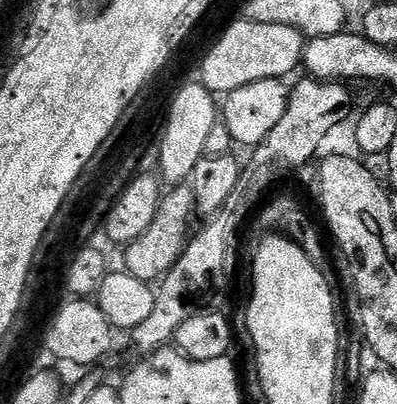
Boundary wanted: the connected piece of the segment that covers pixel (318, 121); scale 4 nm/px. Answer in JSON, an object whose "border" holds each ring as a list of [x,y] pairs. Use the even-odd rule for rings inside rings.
{"border":[[[303,76],[296,86],[290,87],[285,116],[281,116],[277,128],[273,128],[273,132],[269,132],[269,136],[265,136],[265,140],[250,151],[251,159],[242,163],[237,184],[233,192],[229,192],[229,200],[225,200],[219,211],[204,221],[207,223],[200,228],[199,235],[197,230],[177,264],[173,264],[171,271],[158,283],[151,315],[129,331],[129,338],[139,356],[150,356],[164,349],[174,339],[177,328],[181,328],[181,324],[185,324],[191,316],[202,314],[204,310],[224,309],[223,305],[231,294],[235,269],[239,266],[239,233],[247,217],[256,213],[257,207],[264,201],[263,193],[278,178],[294,175],[302,166],[313,162],[320,141],[348,113],[351,94],[345,87],[338,82],[321,82],[310,76]]]}

